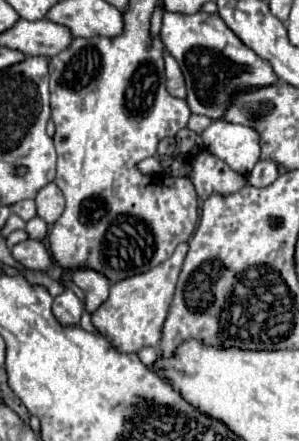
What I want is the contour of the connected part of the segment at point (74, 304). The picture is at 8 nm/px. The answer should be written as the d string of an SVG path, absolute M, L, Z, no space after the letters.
M63 290L59 296L55 296L53 314L61 324L65 326L77 324L81 320L81 312L83 312L83 302L75 296L73 290Z

